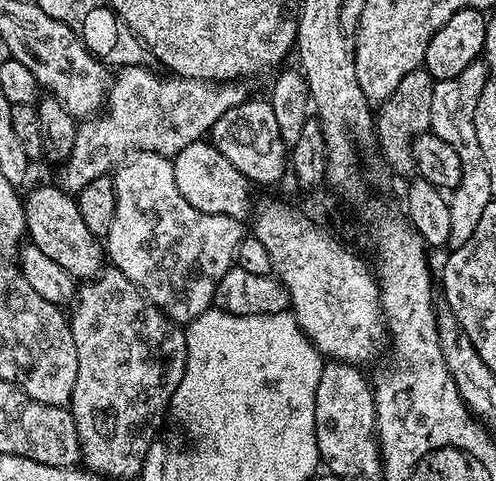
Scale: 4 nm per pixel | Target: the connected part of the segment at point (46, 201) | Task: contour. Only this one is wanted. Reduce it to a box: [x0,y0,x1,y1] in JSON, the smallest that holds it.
[23,184,106,279]

